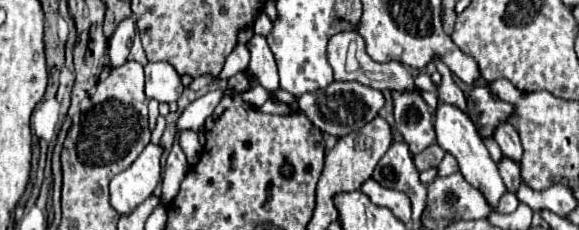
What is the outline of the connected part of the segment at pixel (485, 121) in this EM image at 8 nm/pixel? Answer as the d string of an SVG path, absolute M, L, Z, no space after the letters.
M478 82L470 90L468 114L480 126L480 134L484 138L492 138L496 128L512 118L514 106L496 98L490 90L490 84Z

